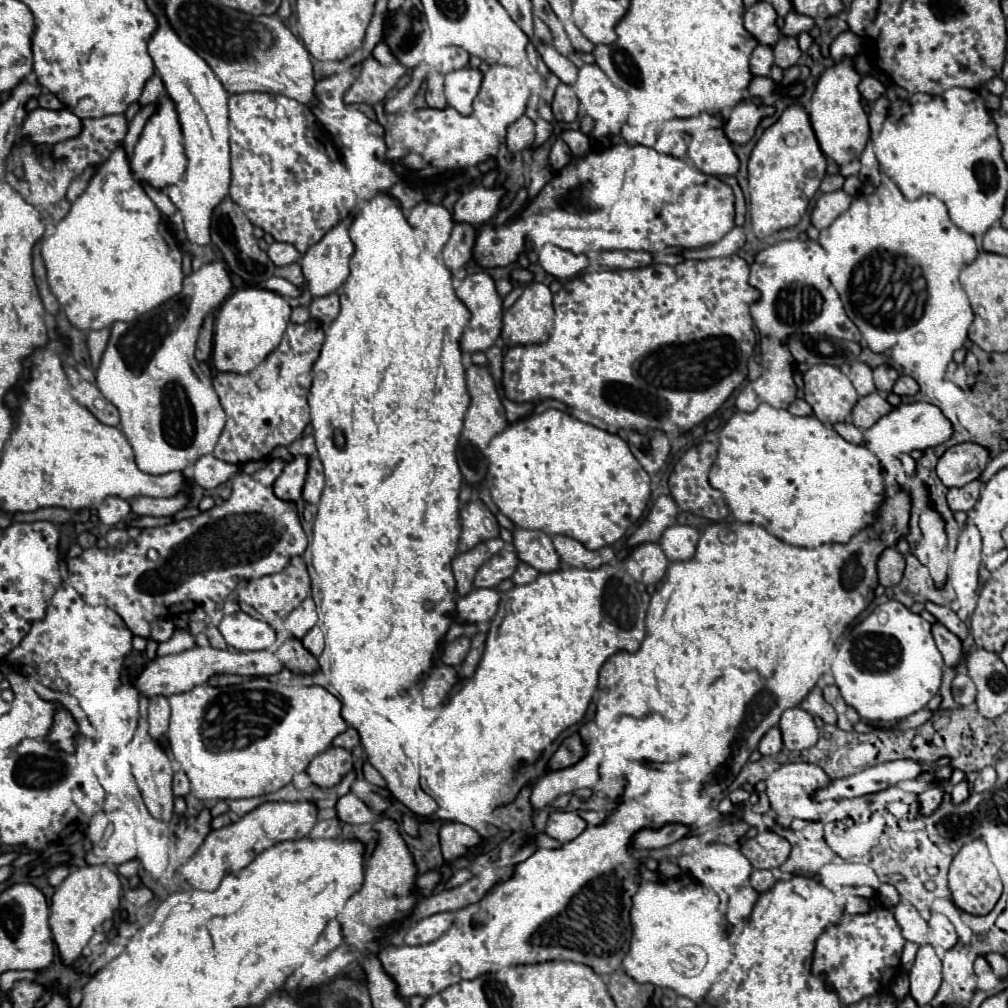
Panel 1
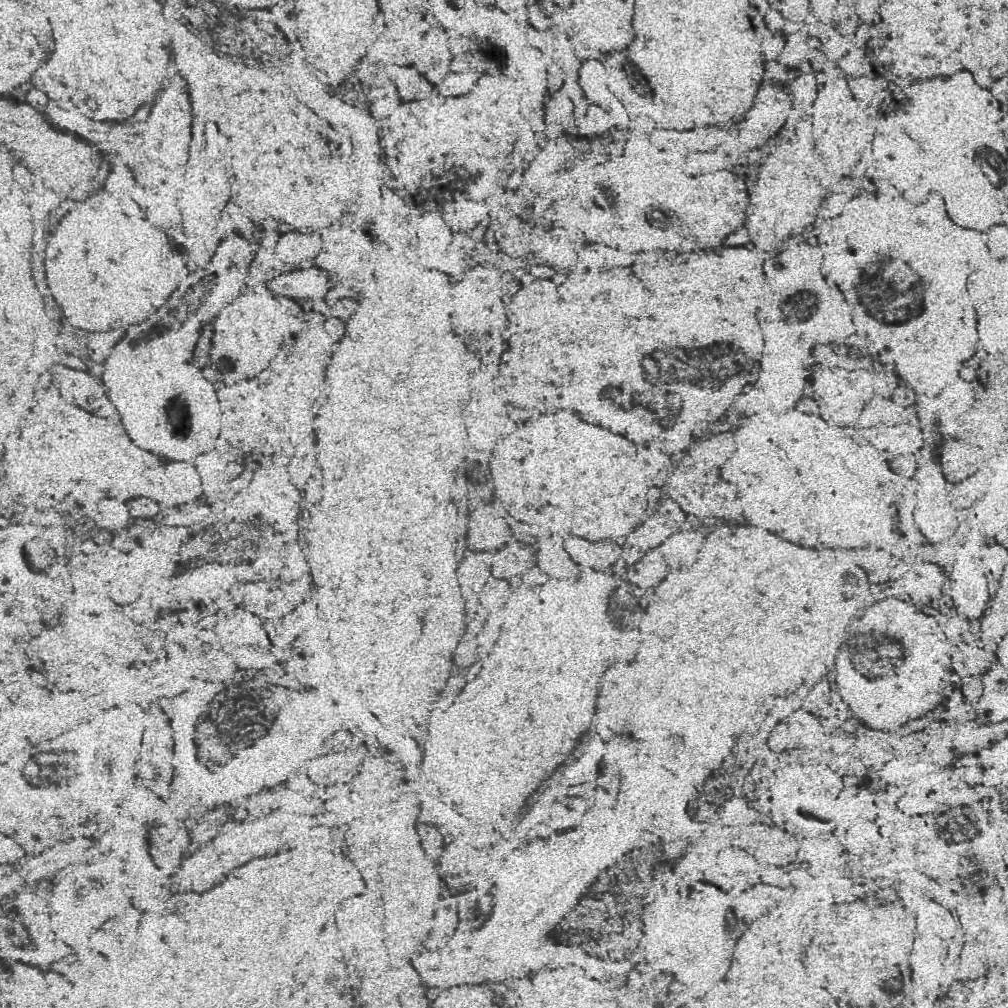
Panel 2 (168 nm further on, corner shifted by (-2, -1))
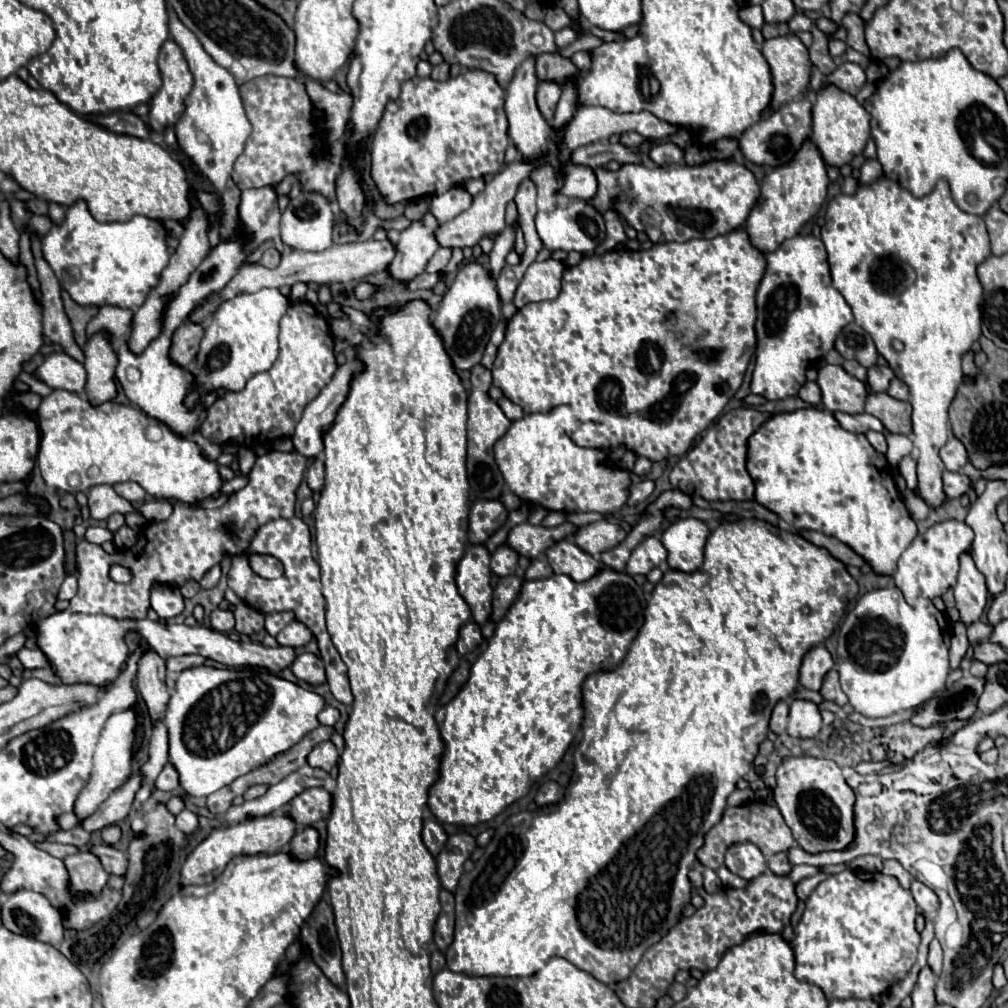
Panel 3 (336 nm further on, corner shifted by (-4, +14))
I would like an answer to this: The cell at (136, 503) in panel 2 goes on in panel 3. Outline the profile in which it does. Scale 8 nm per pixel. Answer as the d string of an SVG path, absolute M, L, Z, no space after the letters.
M136 482L114 484L114 490L116 490L122 498L126 498L128 502L144 502L144 496L146 496L144 488L142 488L140 484L136 484Z

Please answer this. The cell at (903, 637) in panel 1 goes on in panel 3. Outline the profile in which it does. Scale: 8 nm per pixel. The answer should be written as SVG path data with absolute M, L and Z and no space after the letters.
M896 586L866 592L838 632L836 652L842 690L854 710L868 718L916 708L944 688L950 672L948 646L948 634L938 624L938 610L928 598L910 606Z

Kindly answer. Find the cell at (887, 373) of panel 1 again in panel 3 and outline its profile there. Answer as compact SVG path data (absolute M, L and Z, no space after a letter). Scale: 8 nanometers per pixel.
M872 366L868 370L868 384L872 392L886 392L892 378L894 378L894 372L890 366Z

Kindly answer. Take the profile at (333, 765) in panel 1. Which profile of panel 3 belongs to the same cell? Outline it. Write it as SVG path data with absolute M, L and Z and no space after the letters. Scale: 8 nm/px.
M320 742L318 746L314 746L314 750L308 754L308 764L312 768L322 768L326 772L330 772L336 764L338 764L338 750L334 746L334 742Z

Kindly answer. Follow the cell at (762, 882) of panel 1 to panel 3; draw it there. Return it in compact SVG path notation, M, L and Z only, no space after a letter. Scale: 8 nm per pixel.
M784 852L770 856L768 858L768 868L770 868L770 872L774 872L778 876L788 876L790 870L792 870L792 866L790 866L790 862L788 862L788 858L786 858Z

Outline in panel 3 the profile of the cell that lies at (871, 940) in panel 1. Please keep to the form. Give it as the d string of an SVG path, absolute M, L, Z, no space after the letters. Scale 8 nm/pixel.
M844 870L820 882L812 896L806 900L806 910L796 924L794 954L796 978L816 984L824 990L828 1000L834 998L874 998L884 994L894 982L902 980L916 962L920 934L914 928L918 906L910 890L900 888L898 880L882 872Z

